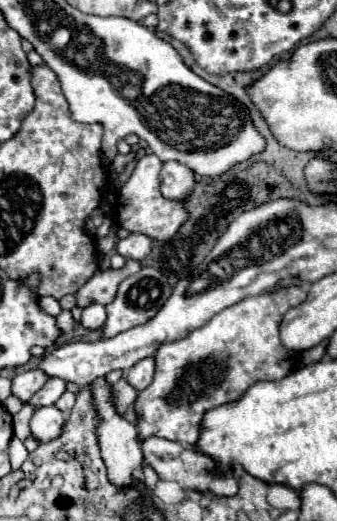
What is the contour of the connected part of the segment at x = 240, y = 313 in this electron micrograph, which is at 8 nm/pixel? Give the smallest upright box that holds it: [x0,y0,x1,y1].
[136,285,306,445]

